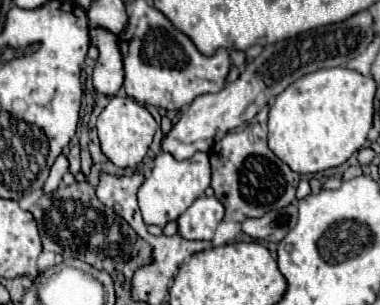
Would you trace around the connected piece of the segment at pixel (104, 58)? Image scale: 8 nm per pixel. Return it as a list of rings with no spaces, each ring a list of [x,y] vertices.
[[[91,30],[91,42],[99,48],[99,60],[93,70],[95,92],[115,96],[123,86],[123,60],[117,46],[117,36],[107,30]]]

